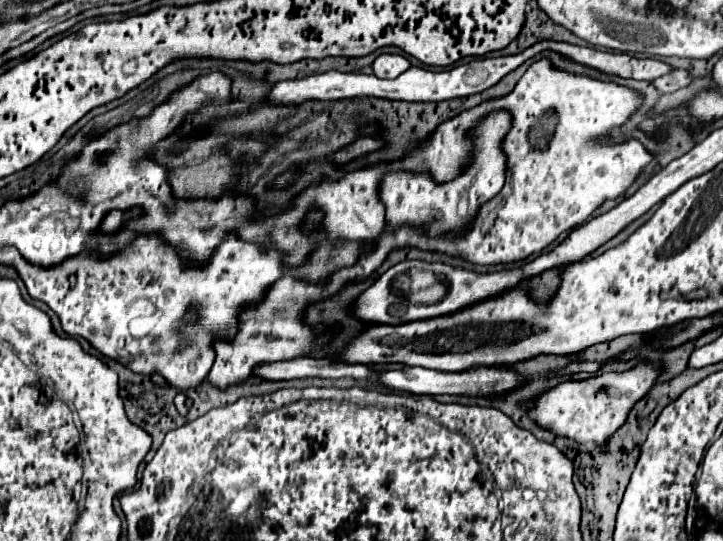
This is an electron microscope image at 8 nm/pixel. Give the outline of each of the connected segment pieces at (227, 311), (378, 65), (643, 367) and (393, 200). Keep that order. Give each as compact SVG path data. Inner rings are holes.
M230 234L206 268L182 270L176 250L164 244L158 236L136 236L130 244L130 250L124 250L118 256L106 260L106 266L66 266L66 278L42 278L42 294L34 294L34 300L46 302L50 310L58 314L62 330L66 334L86 338L106 358L112 358L138 374L154 374L156 370L176 388L194 388L208 376L214 364L216 354L212 350L212 342L216 338L232 340L236 334L236 316L246 306L258 302L276 278L280 278L284 272L290 272L308 276L310 282L318 282L322 278L328 278L334 270L342 266L352 266L358 254L372 248L354 242L336 242L334 248L326 244L314 252L306 266L292 270L282 264L280 252L268 250L266 254L260 254L256 246L244 244L246 242ZM188 308L194 308L198 314L192 326L184 326L182 322Z
M382 54L376 58L372 68L378 78L396 78L410 68L410 62L398 54Z
M642 362L622 374L606 372L584 382L568 380L532 402L530 416L538 426L552 430L556 436L568 436L580 444L594 442L604 446L614 430L618 430L620 424L626 420L632 406L654 386L658 376L660 368L652 368L648 366L648 362Z
M494 112L484 118L480 126L474 130L476 156L470 166L462 170L462 174L446 184L436 184L428 174L412 174L412 172L388 172L380 184L380 196L386 204L386 220L388 228L394 230L400 224L420 224L426 228L430 236L440 236L446 232L462 234L462 226L468 224L478 208L494 198L504 186L504 170L506 156L500 150L500 142L510 128L508 112Z

